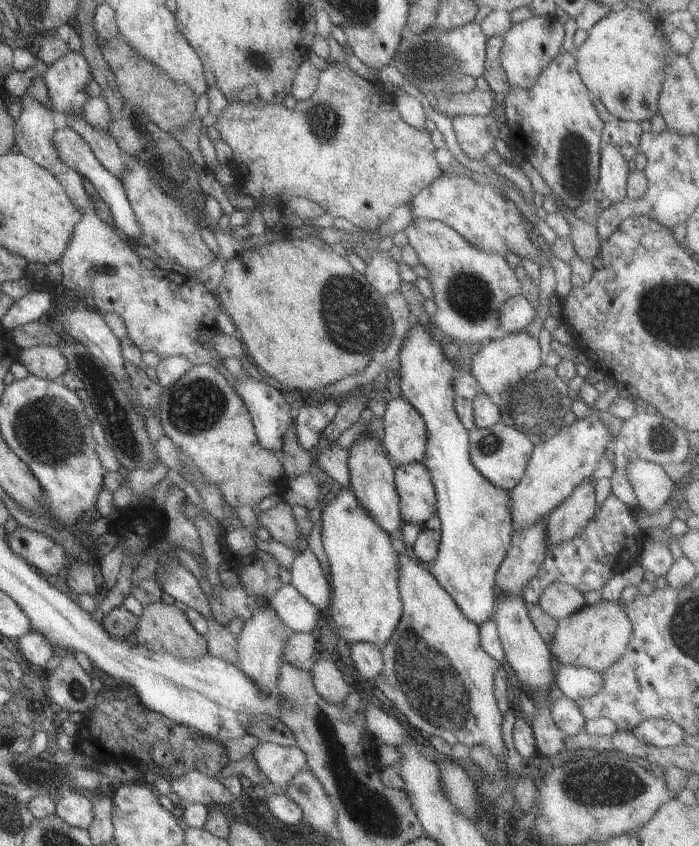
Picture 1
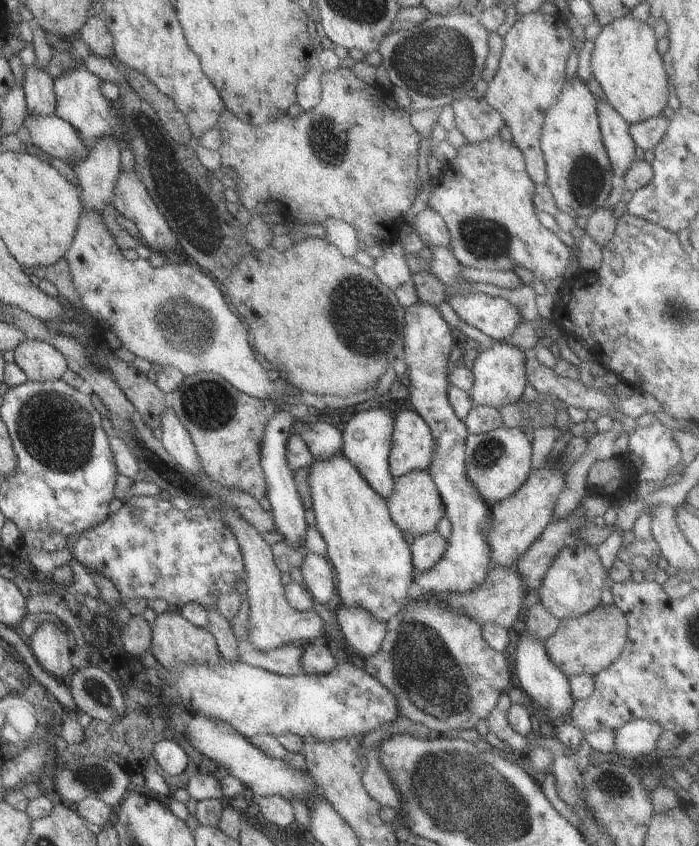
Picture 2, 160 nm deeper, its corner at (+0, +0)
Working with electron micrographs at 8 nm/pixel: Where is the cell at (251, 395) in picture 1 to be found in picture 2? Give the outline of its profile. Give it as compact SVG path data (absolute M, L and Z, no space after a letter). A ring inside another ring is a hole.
M280 409L266 422L260 448L260 467L266 486L264 496L271 507L270 513L272 514L274 528L282 536L283 542L286 542L294 549L303 549L307 526L303 517L304 508L302 507L292 472L286 465L284 457L286 438L291 434L291 426L293 426L295 420L293 416L293 414Z

